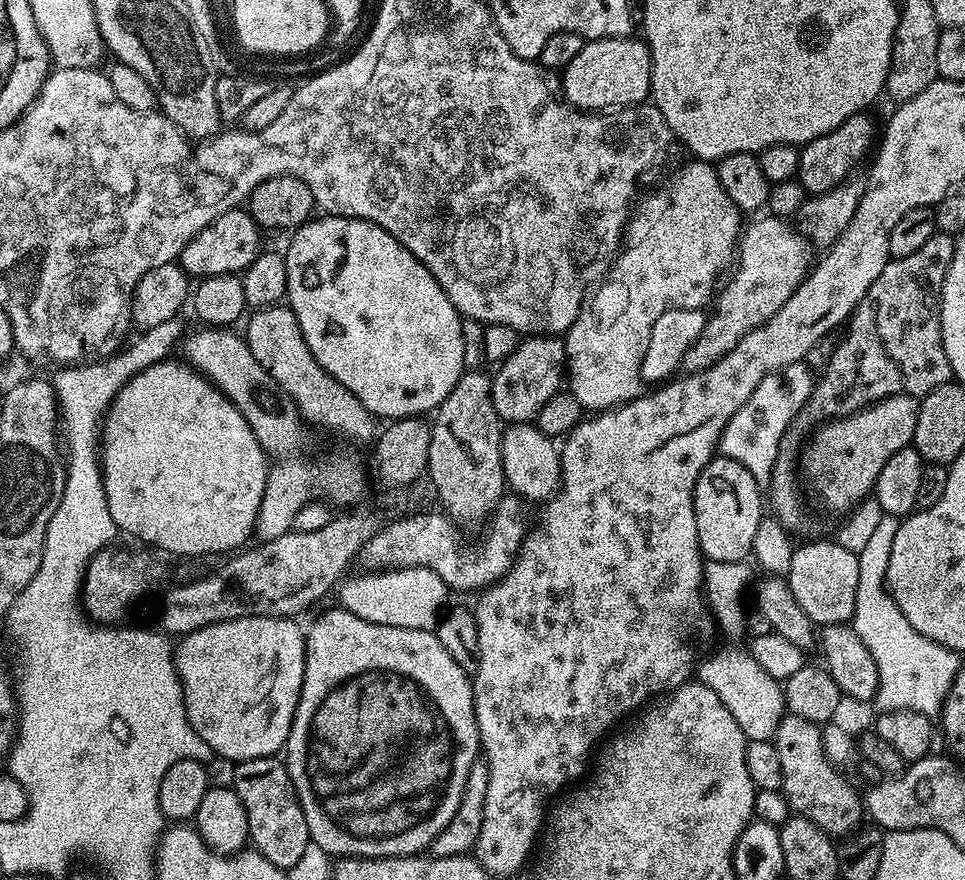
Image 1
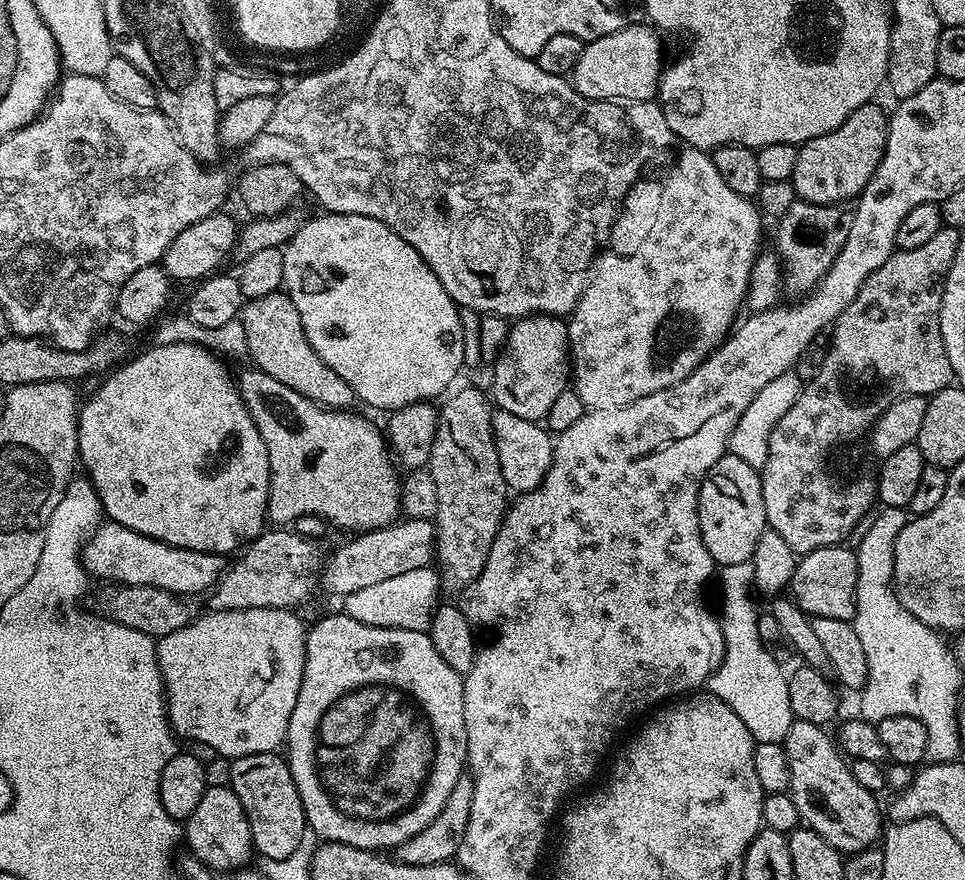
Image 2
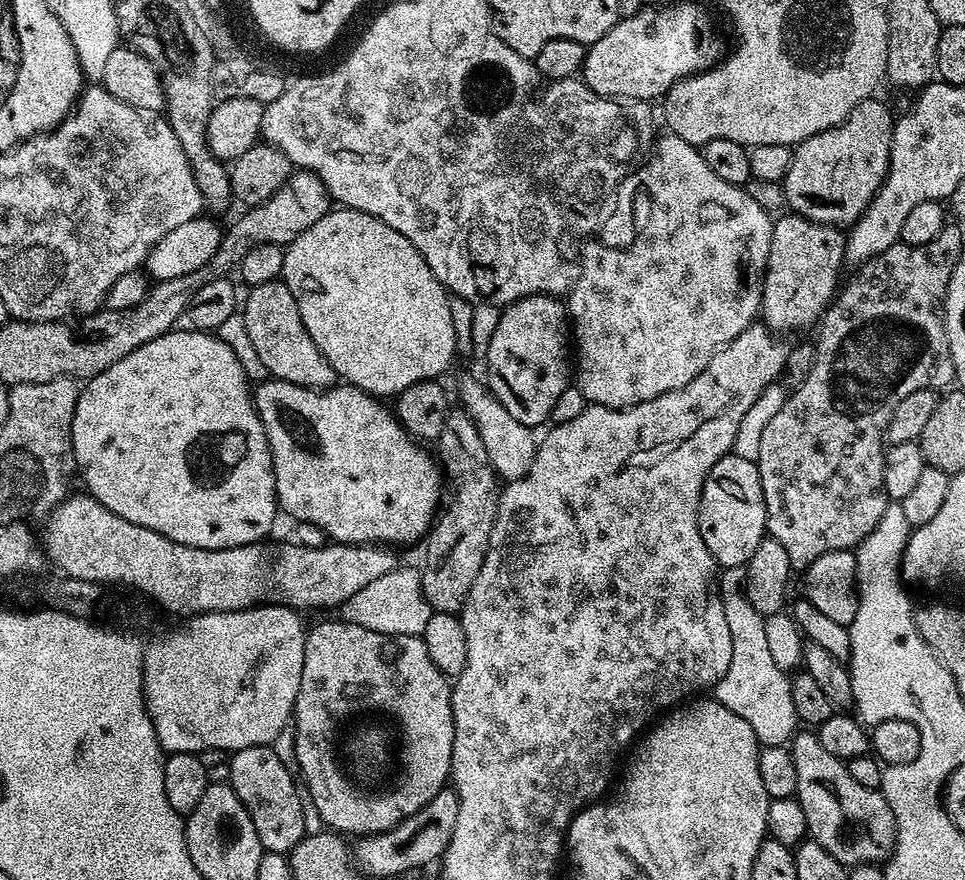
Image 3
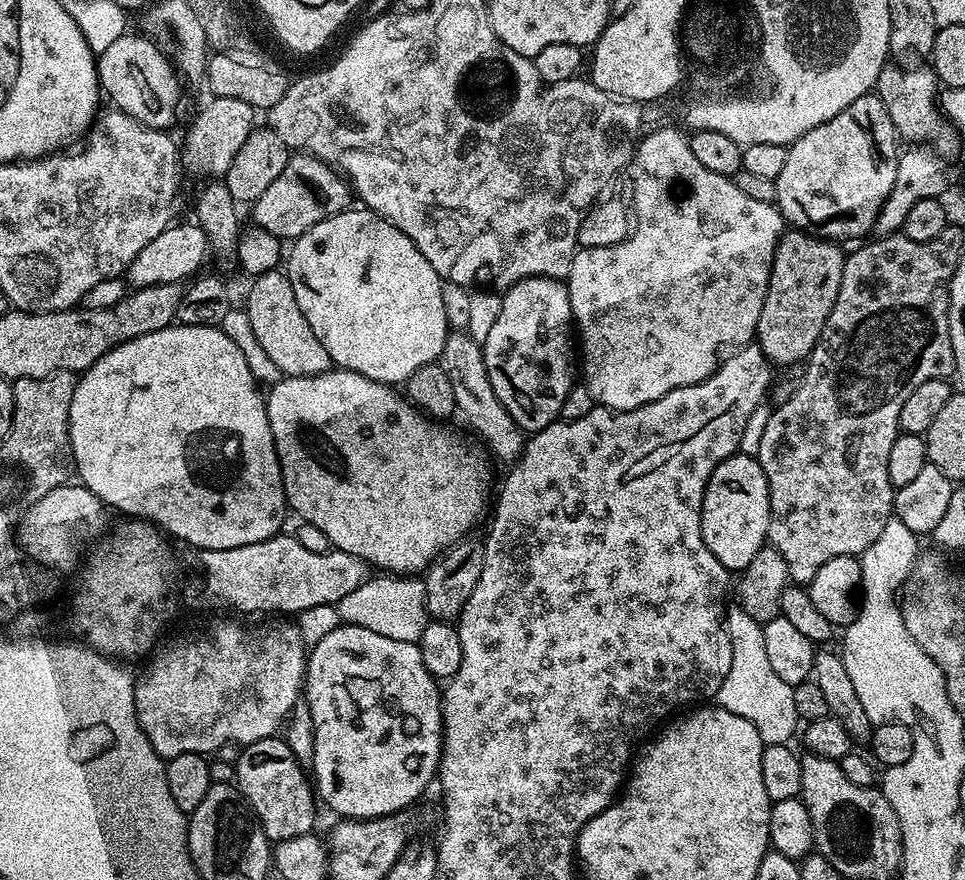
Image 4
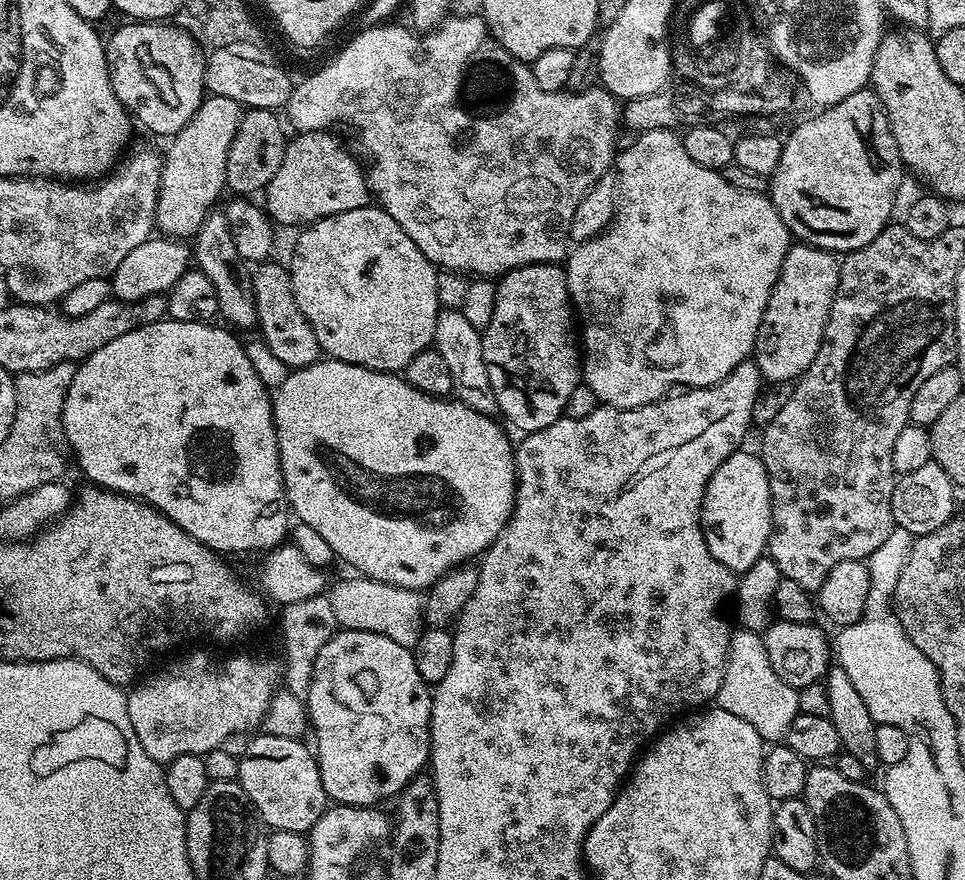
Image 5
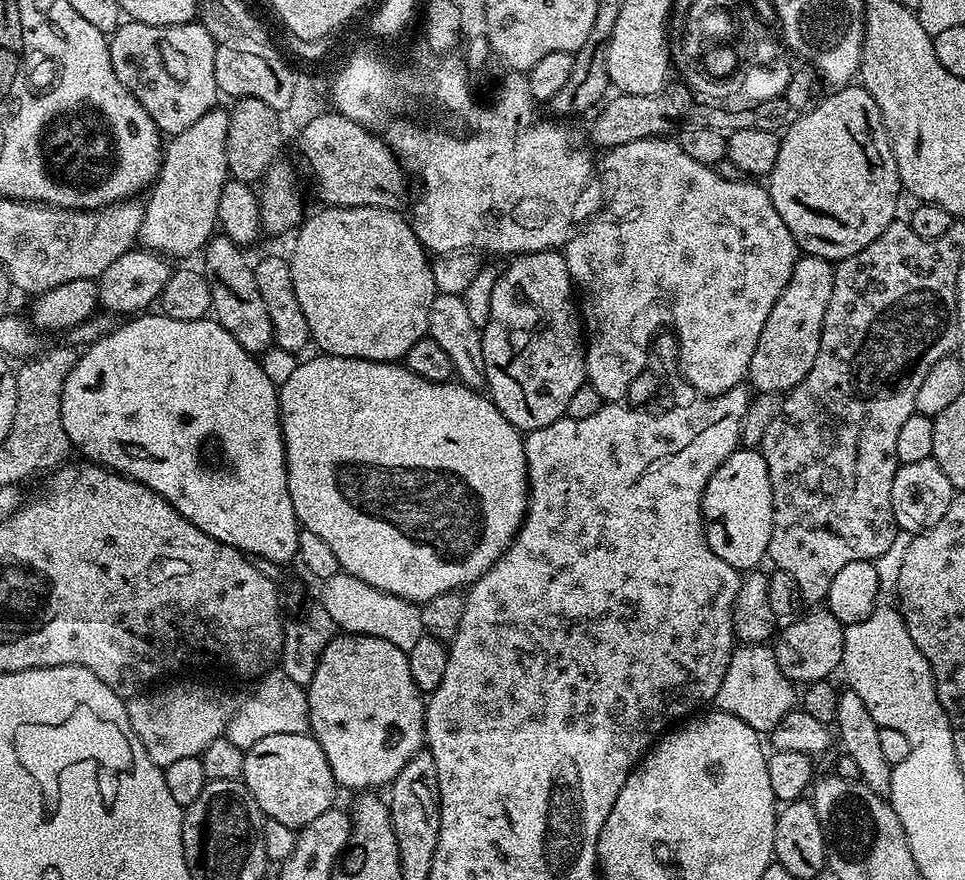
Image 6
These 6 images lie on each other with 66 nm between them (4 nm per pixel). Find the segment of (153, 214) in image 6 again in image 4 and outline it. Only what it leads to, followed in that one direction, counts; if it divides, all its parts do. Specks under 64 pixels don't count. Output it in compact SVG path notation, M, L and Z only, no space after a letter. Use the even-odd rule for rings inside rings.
M212 96L196 112L196 117L192 120L192 125L188 128L188 133L182 140L182 168L185 173L205 172L208 178L222 178L230 170L230 162L234 162L234 154L242 150L242 142L250 138L254 125L257 123L257 109L250 106L250 102L241 102L238 98L222 98Z

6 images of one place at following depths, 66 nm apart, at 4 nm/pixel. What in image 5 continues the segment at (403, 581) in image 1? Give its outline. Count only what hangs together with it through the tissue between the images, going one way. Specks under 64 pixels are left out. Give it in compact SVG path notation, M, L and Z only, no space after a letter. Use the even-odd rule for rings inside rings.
M359 574L353 575L353 580L340 580L333 586L332 591L327 593L330 600L331 609L334 610L335 617L341 629L349 628L350 630L366 630L374 634L382 634L386 638L394 638L398 646L415 648L420 633L426 627L424 619L424 596L415 588L403 588L387 584L381 580L371 580L369 576Z

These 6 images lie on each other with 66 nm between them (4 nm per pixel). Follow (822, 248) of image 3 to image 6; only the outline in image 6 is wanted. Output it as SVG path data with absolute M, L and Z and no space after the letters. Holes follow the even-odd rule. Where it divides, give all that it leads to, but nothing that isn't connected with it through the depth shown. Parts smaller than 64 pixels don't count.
M804 254L797 259L790 282L770 310L750 358L746 380L749 385L755 385L756 392L786 394L810 372L821 344L821 328L833 293L834 272L833 261L823 260L821 256Z

